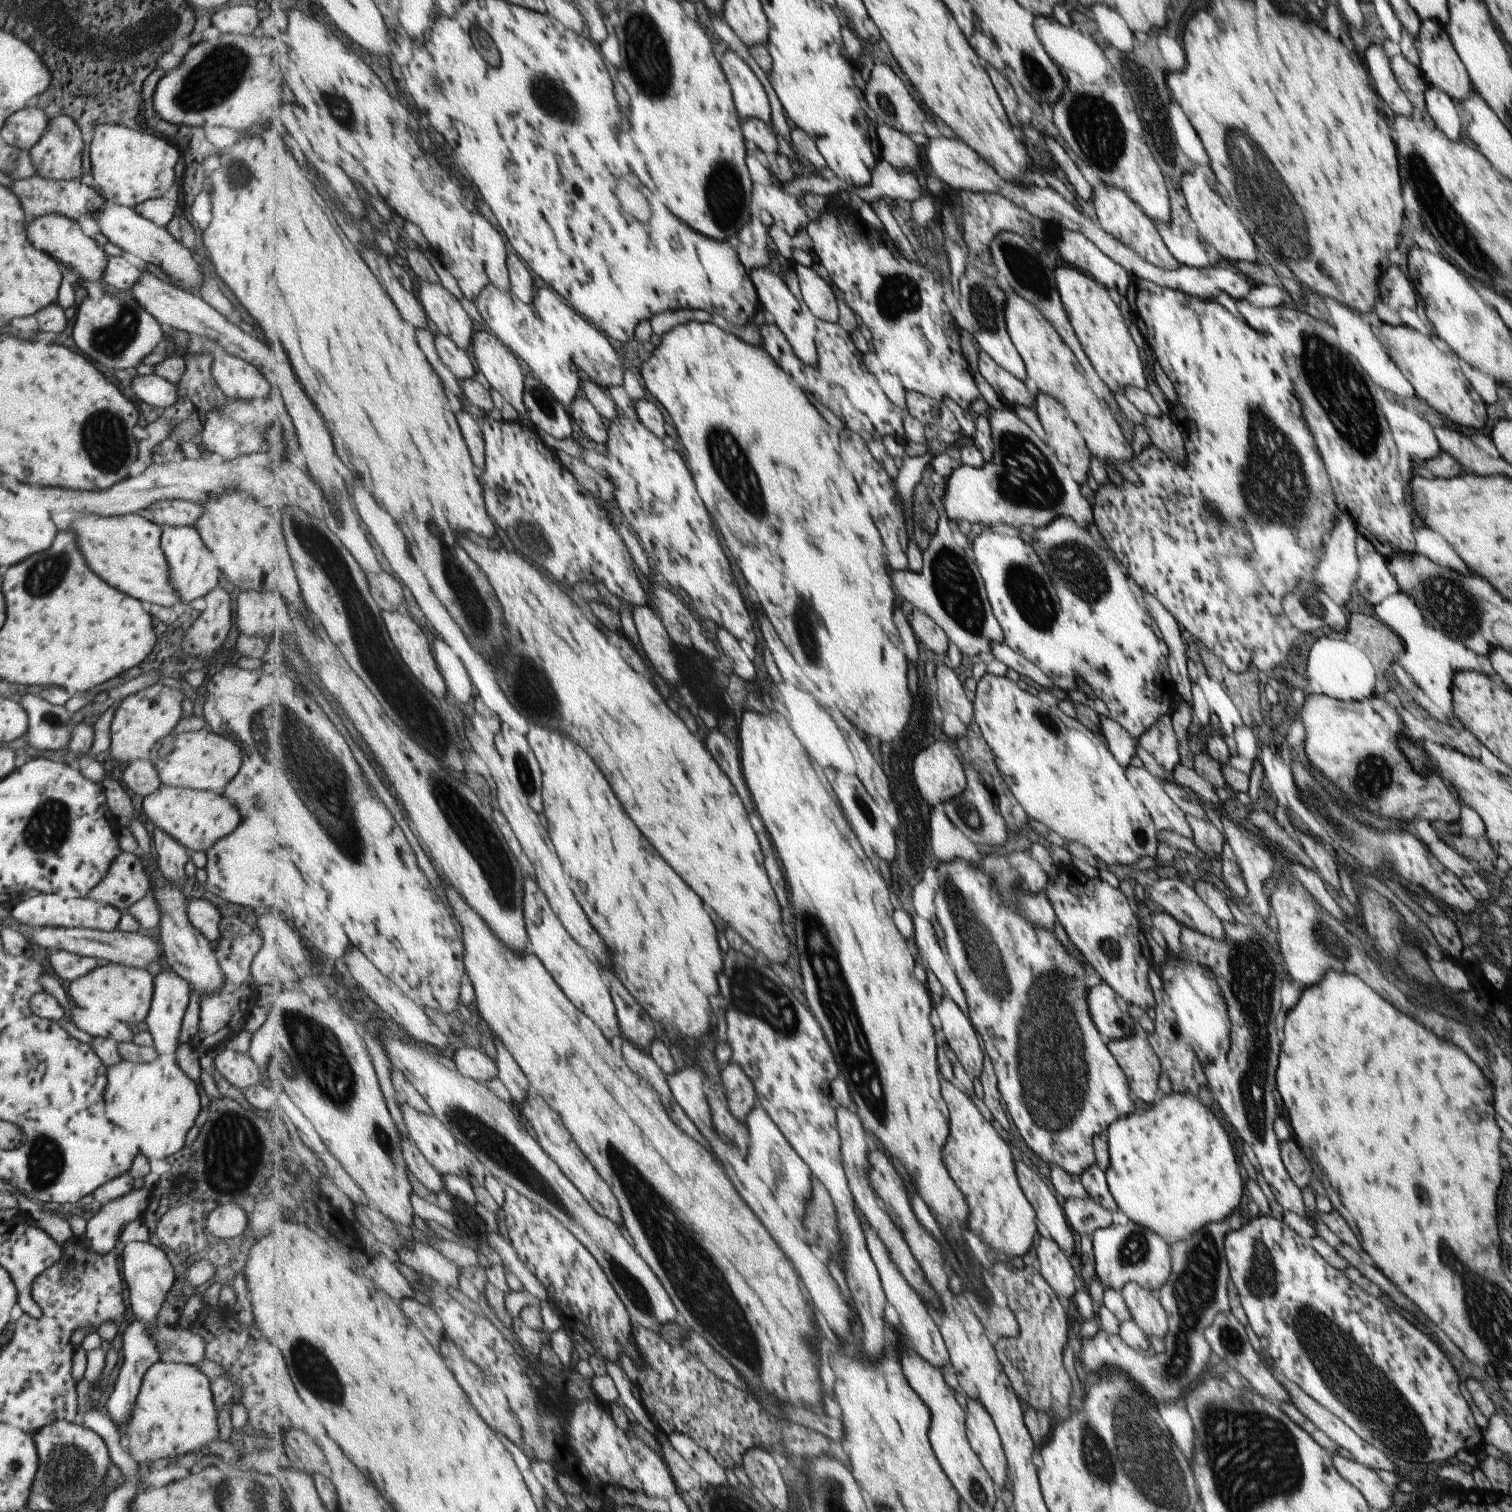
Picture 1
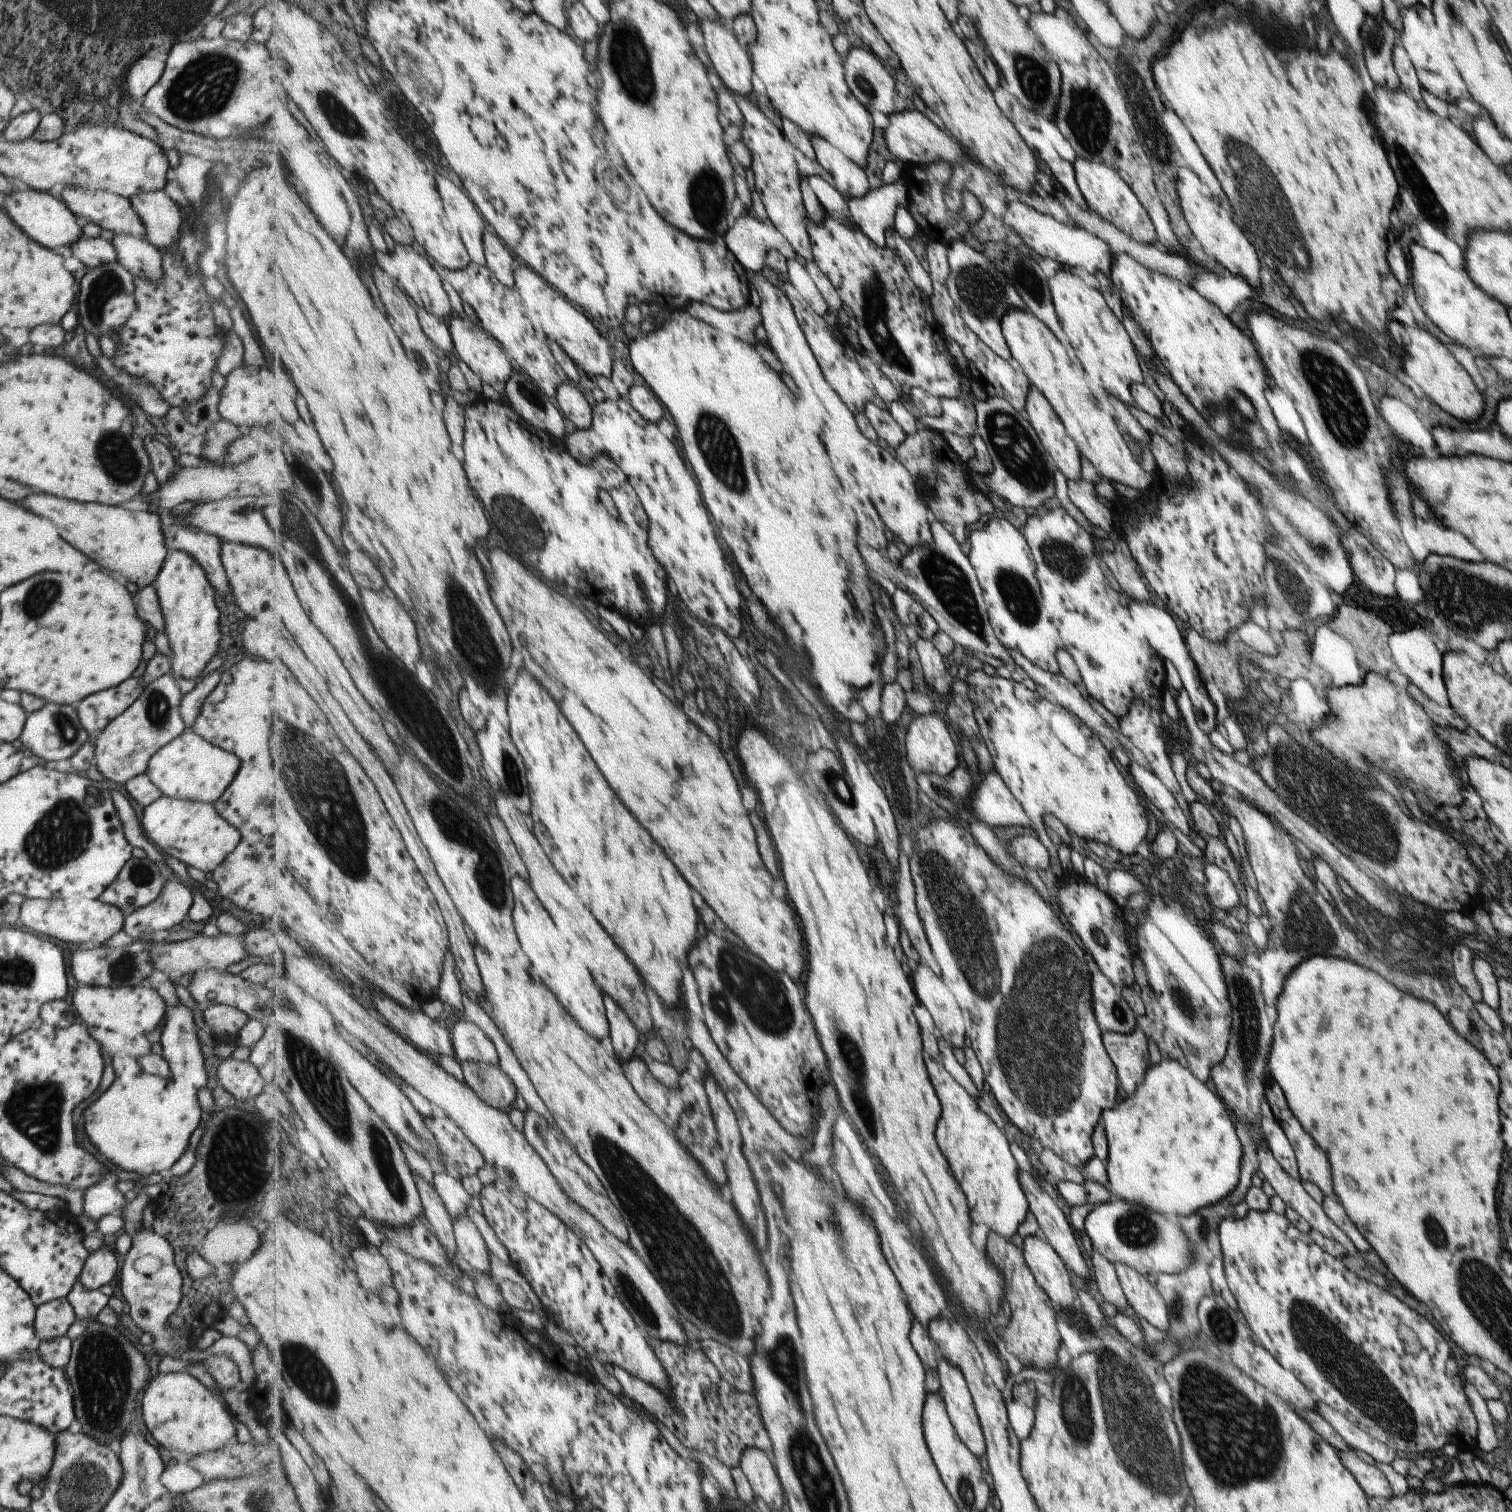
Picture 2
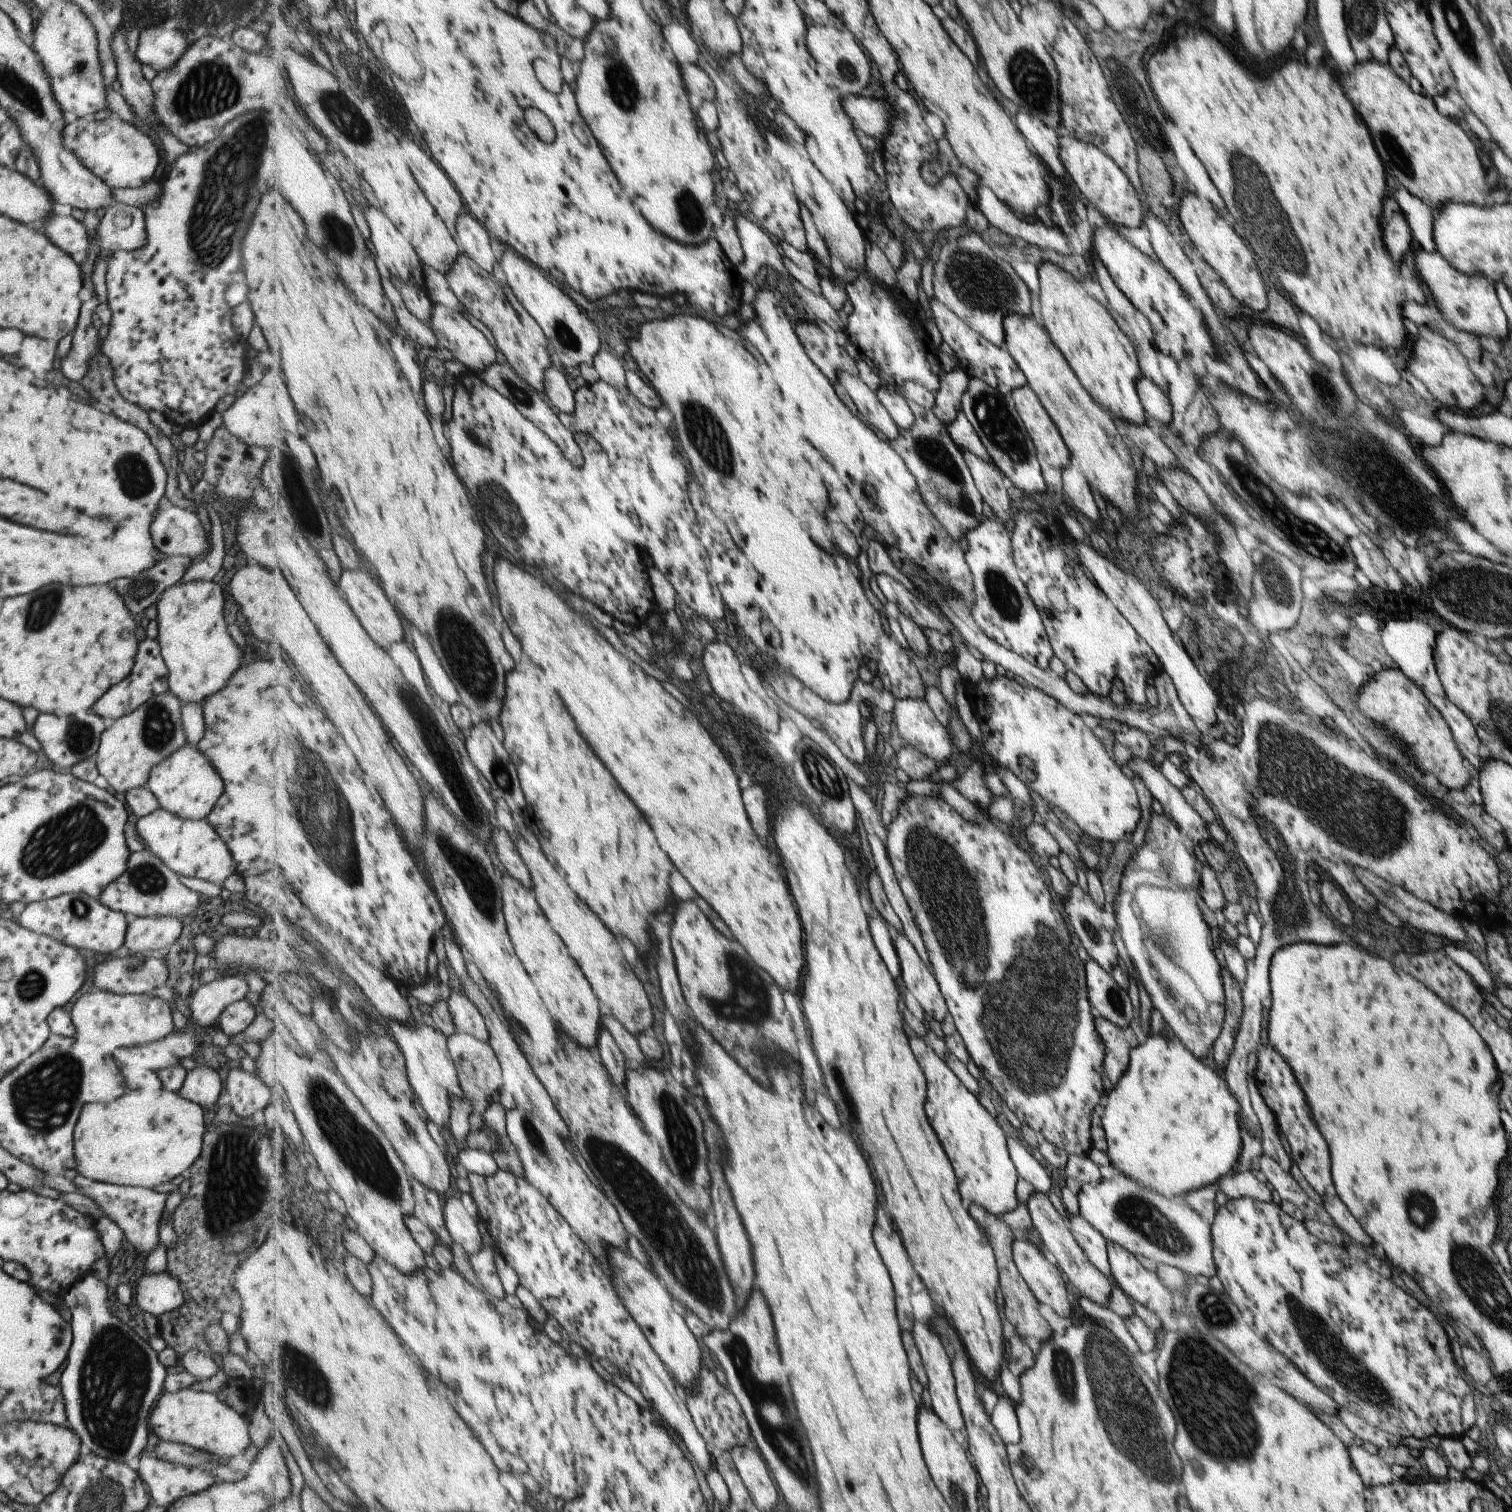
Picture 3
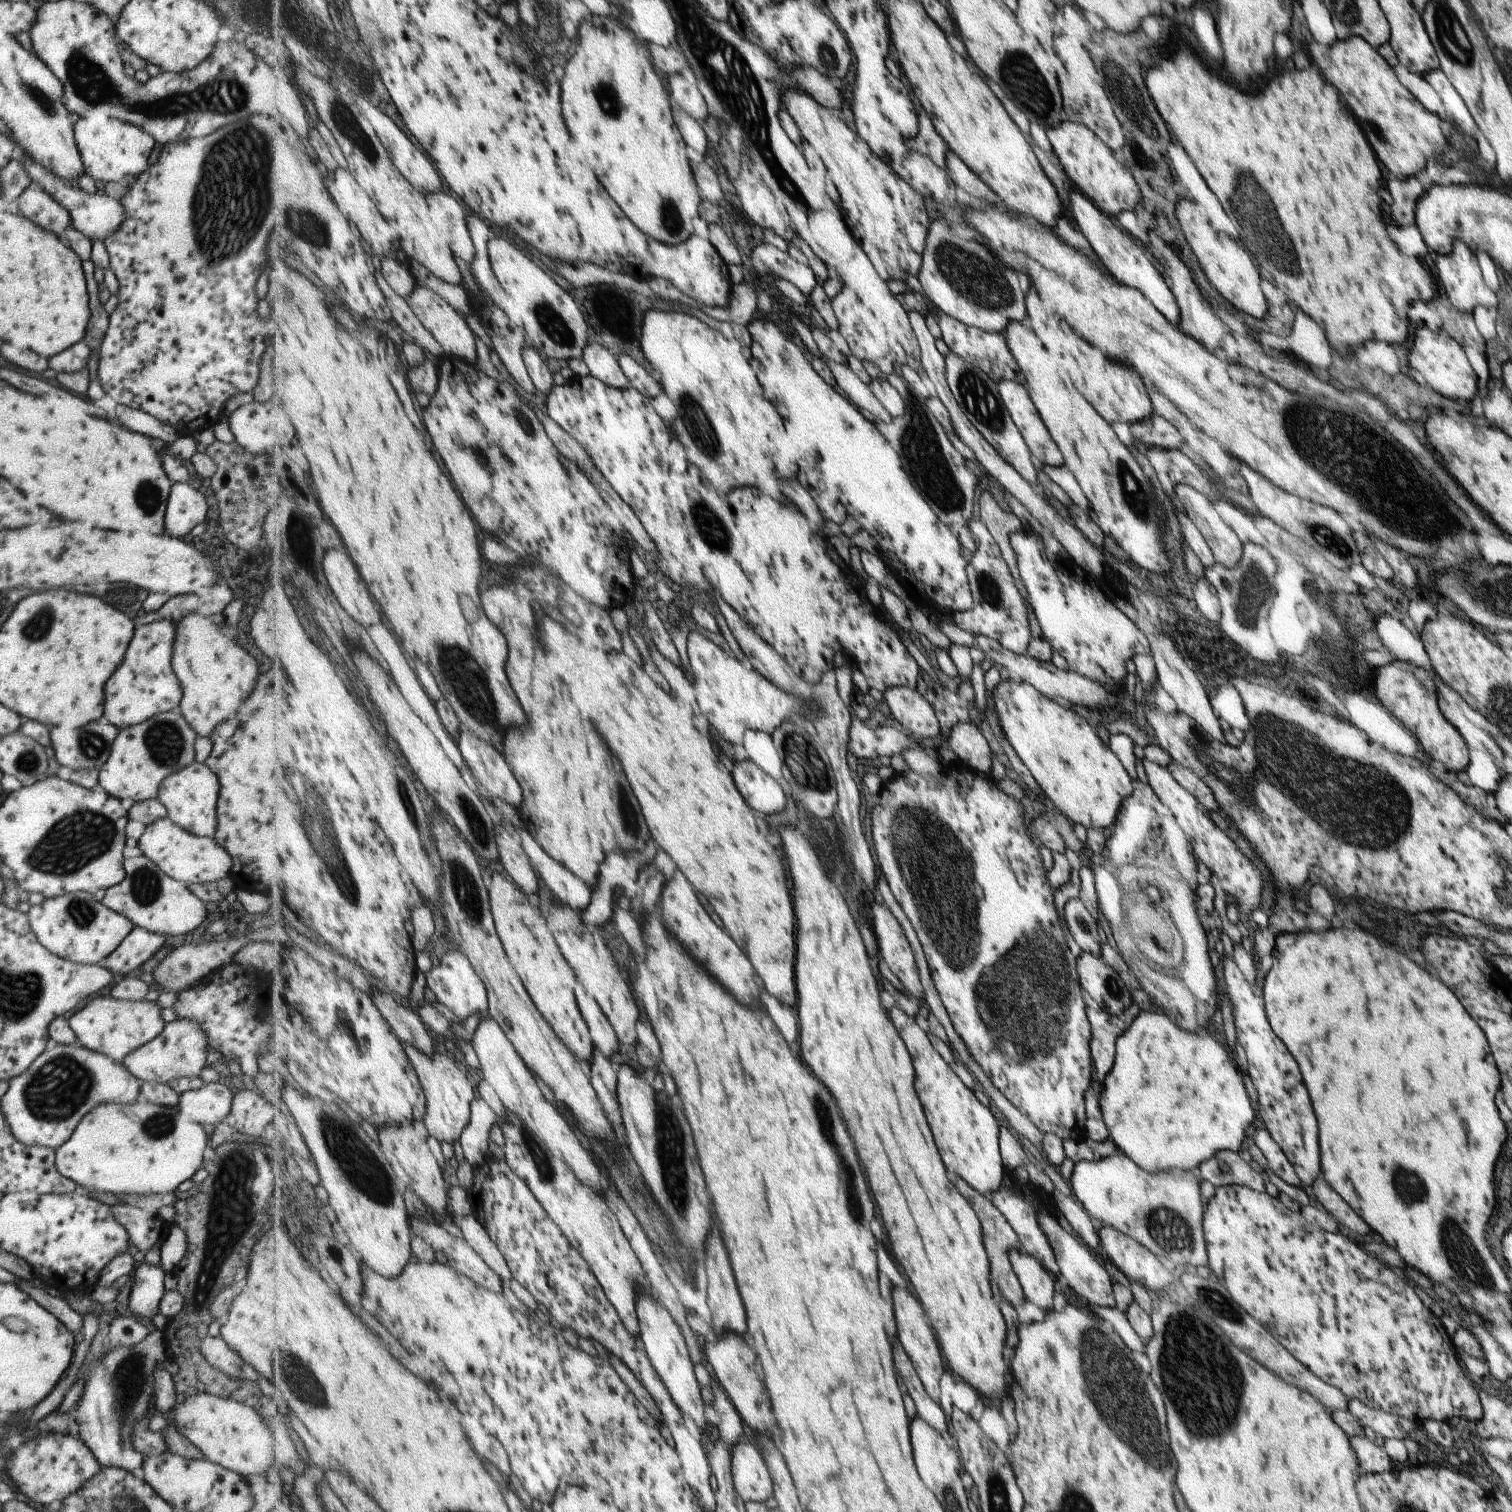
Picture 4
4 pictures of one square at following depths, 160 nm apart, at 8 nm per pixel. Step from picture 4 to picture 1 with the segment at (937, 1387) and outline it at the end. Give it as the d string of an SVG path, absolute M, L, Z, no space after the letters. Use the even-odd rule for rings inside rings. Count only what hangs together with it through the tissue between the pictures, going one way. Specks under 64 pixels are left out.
M967 1397L967 1418L965 1432L971 1450L995 1482L1003 1489L1008 1481L1008 1466L1001 1446L1001 1441L993 1421L976 1399Z

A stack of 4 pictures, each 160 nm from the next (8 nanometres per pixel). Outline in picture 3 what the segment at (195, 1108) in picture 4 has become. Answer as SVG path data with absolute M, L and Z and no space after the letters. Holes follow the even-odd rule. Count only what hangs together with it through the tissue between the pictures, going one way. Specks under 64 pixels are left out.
M197 1062L196 1064L197 1066L193 1069L186 1070L179 1094L185 1100L191 1100L203 1108L209 1108L216 1103L221 1092L221 1080L210 1066Z

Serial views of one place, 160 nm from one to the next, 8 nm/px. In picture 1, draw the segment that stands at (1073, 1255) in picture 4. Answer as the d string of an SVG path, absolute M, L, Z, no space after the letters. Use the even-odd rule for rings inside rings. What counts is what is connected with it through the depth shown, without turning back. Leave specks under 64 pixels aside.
M1025 1159L1015 1161L1019 1184L1035 1209L1043 1234L1053 1239L1063 1250L1072 1252L1075 1242L1064 1210L1061 1210L1055 1201L1055 1196L1051 1194L1047 1184L1029 1167Z

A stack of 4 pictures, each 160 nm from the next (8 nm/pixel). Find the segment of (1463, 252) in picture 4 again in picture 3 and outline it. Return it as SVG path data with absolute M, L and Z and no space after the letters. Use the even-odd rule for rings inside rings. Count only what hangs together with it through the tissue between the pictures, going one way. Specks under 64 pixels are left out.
M1415 250L1414 269L1418 279L1425 282L1429 294L1433 296L1435 306L1441 313L1443 320L1458 331L1479 337L1491 337L1503 342L1507 338L1507 320L1499 306L1499 300L1493 292L1493 286L1484 276L1470 277L1466 273L1456 270L1436 250L1432 253Z

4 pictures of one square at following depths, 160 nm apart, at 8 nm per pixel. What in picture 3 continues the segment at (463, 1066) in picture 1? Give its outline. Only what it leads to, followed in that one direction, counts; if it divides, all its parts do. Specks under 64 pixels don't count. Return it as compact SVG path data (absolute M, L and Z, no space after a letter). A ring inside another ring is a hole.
M465 990L451 993L448 1005L456 1031L467 1033L486 1043L490 1042L490 1032L485 1017Z

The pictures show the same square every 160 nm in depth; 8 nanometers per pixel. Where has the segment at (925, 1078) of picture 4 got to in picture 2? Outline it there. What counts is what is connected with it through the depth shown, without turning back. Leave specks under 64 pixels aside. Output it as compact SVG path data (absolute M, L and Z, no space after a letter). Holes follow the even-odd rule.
M927 1058L931 1080L939 1088L939 1100L943 1100L943 1124L939 1124L939 1148L951 1164L951 1172L959 1176L963 1192L967 1192L967 1204L975 1212L975 1224L983 1224L988 1230L1009 1238L1017 1232L1017 1226L1025 1220L1027 1202L1017 1182L1017 1164L1009 1152L1003 1132L977 1108L969 1096L935 1058Z

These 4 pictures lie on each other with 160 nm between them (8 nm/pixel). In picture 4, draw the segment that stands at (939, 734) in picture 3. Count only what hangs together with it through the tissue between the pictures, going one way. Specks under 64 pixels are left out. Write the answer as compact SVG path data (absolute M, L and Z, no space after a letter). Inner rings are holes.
M891 687L884 694L884 707L888 708L914 738L937 739L940 726L932 704L917 690L909 687Z

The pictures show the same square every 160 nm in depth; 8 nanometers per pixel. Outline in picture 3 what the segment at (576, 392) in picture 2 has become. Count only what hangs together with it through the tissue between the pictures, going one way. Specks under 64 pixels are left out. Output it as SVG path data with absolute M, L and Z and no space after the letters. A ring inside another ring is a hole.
M552 367L546 372L546 390L551 404L558 408L559 413L572 415L576 411L575 391L569 384L569 377L557 368Z

